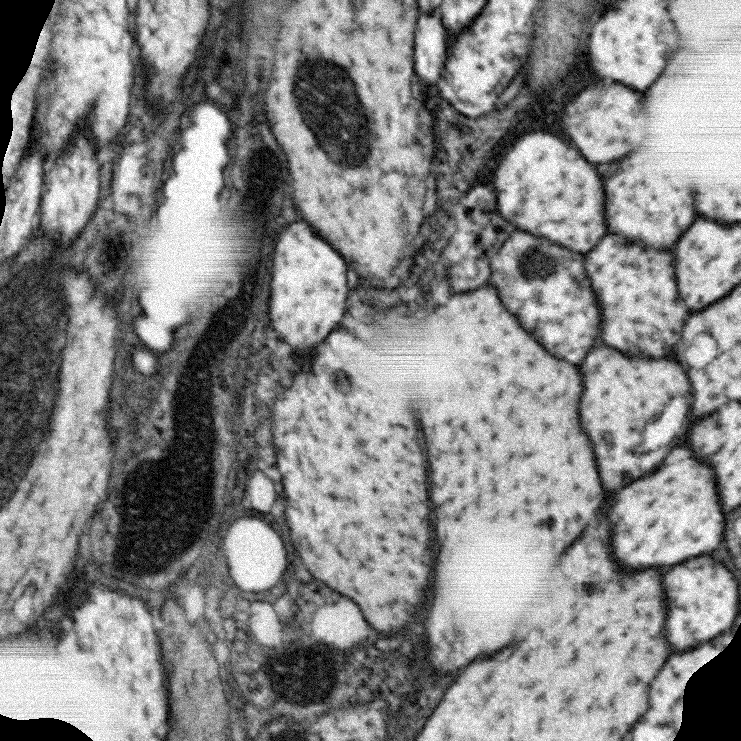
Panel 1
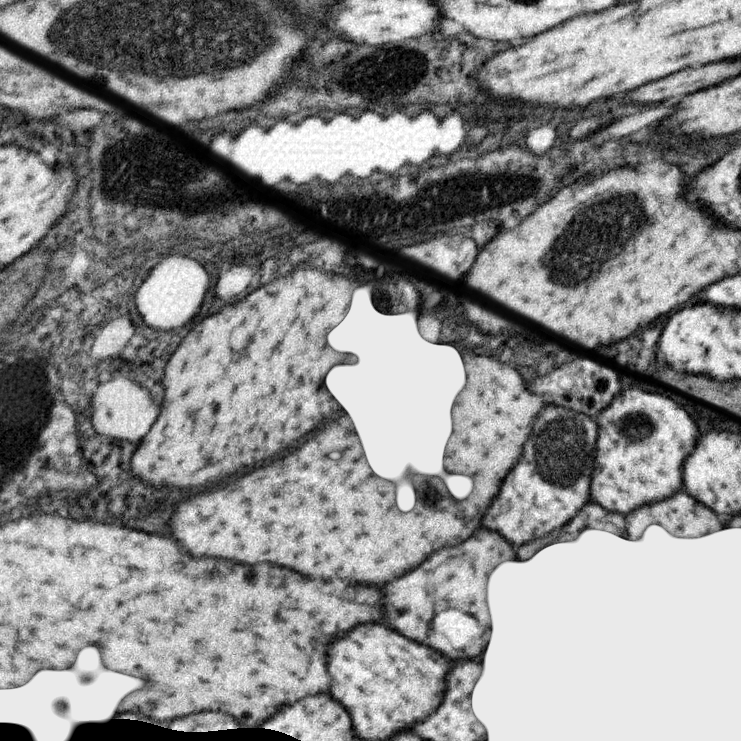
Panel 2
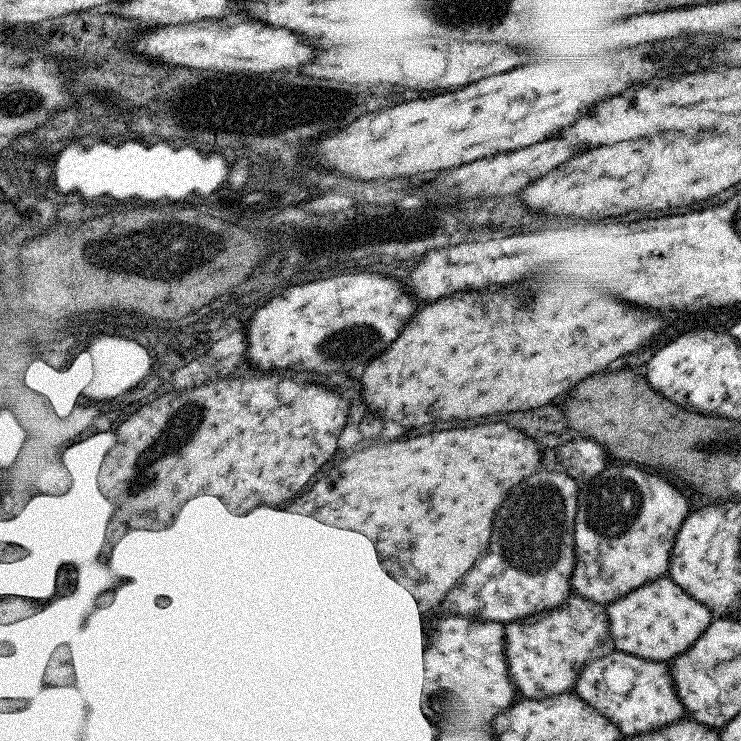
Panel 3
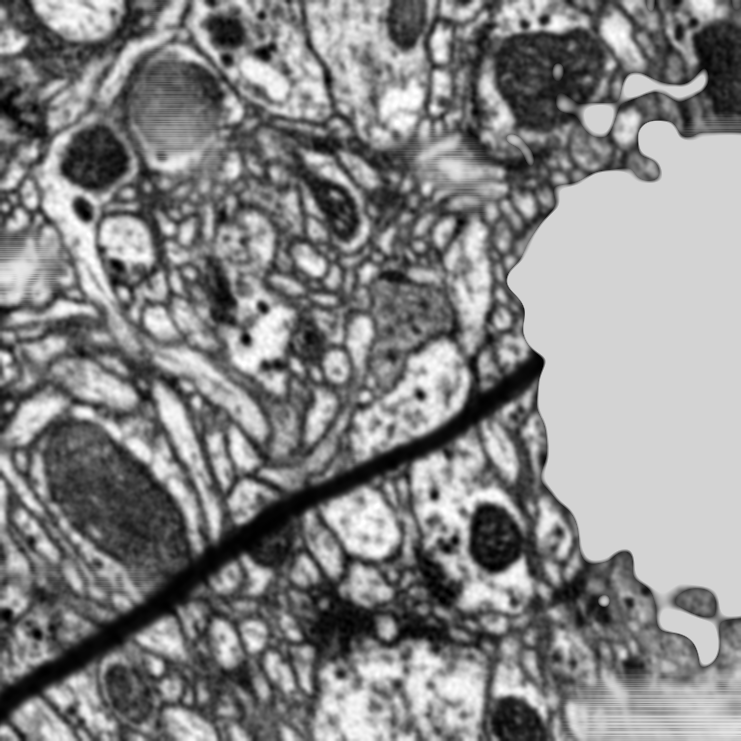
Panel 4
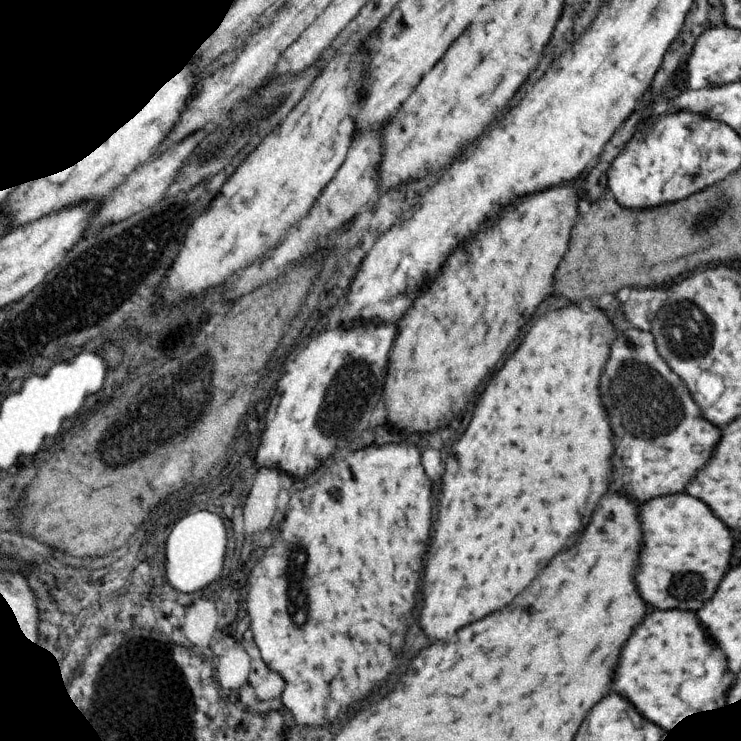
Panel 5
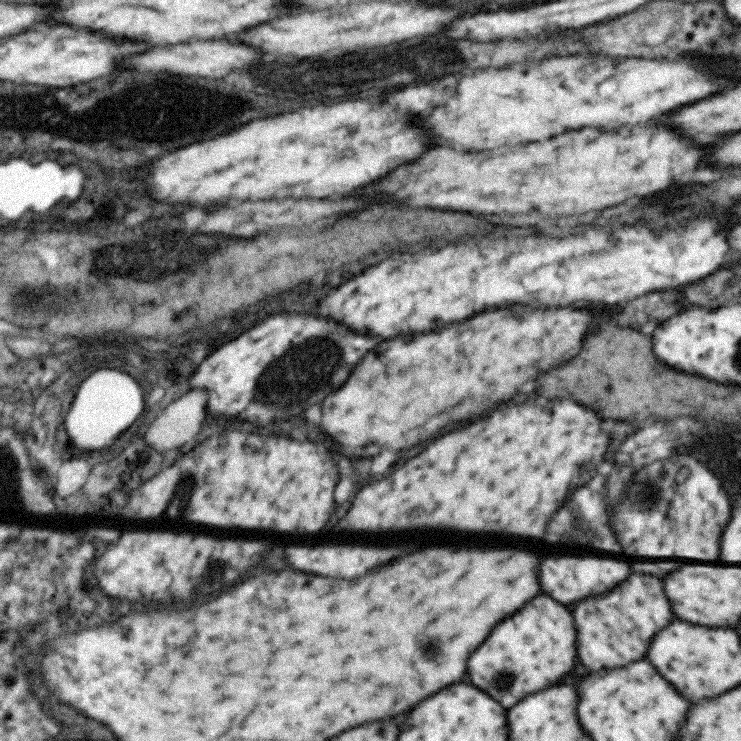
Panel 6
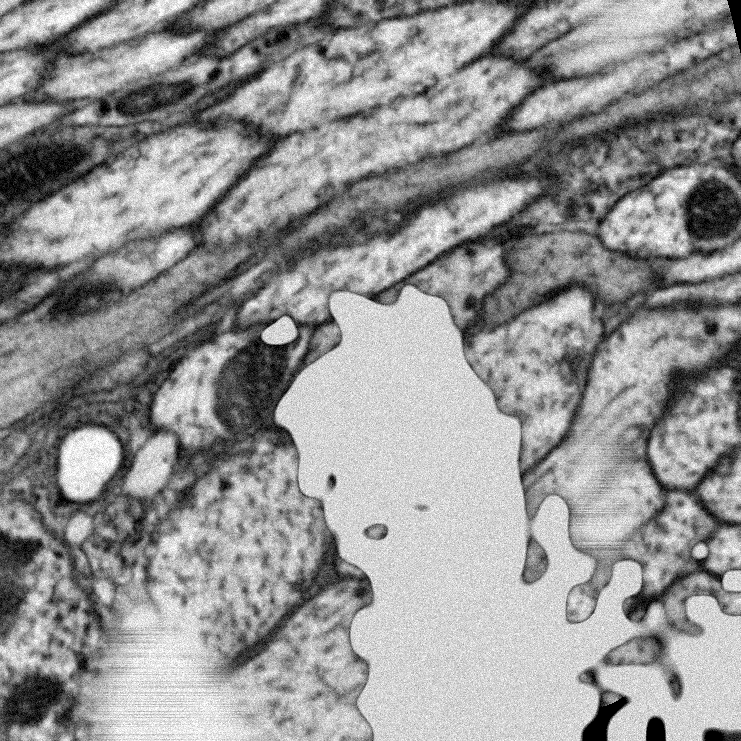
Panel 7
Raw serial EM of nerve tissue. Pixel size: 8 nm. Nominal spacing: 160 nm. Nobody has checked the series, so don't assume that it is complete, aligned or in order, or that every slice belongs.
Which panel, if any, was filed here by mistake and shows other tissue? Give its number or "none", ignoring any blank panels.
4

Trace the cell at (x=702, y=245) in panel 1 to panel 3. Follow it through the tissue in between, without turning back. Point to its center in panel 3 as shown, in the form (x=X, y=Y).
(x=639, y=697)

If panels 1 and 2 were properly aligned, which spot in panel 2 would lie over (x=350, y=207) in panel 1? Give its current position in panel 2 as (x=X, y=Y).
(x=522, y=283)

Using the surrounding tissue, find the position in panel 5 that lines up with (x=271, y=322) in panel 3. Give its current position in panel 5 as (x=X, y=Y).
(x=295, y=397)

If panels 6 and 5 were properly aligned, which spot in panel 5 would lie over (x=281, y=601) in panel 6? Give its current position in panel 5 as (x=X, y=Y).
(x=468, y=653)

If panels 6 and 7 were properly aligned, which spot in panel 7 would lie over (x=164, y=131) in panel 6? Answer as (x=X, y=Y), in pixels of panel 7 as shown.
(x=73, y=175)

